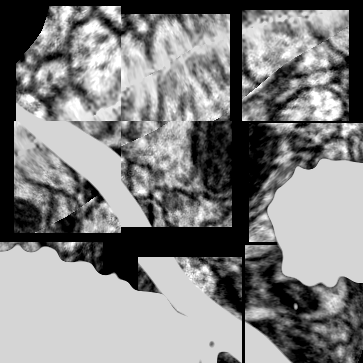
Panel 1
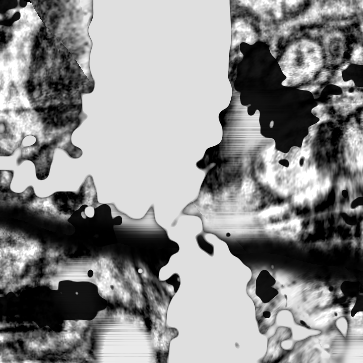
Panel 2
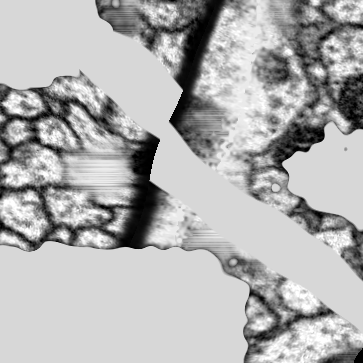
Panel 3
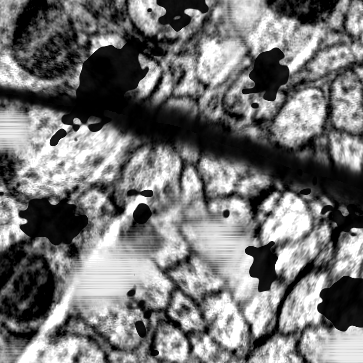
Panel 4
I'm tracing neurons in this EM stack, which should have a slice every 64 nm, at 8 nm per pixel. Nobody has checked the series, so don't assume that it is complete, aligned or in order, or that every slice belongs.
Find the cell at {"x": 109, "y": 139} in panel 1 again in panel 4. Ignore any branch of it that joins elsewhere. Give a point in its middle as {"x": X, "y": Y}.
{"x": 160, "y": 238}

